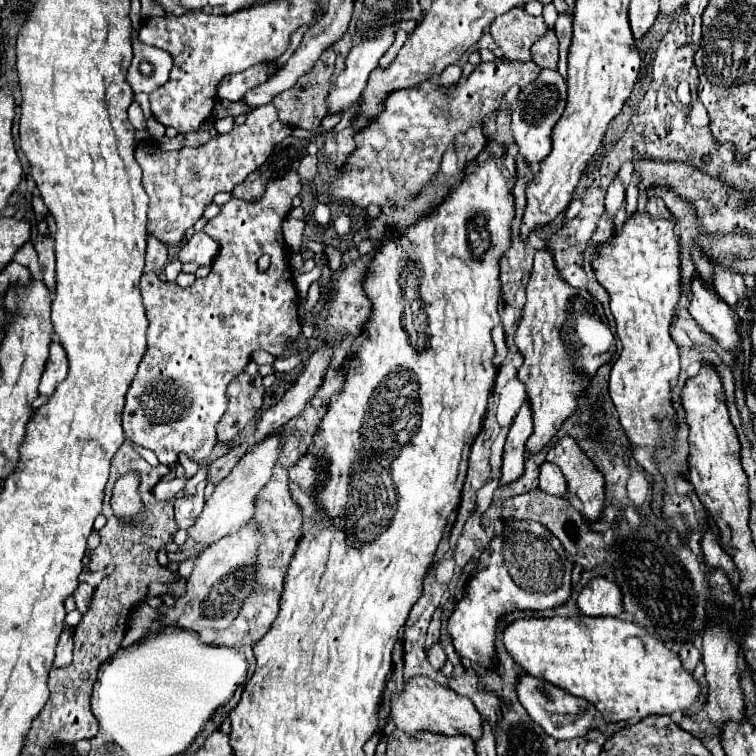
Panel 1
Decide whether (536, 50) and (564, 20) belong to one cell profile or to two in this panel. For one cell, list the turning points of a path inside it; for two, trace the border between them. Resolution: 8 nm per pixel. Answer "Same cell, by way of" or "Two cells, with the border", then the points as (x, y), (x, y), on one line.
Two cells, with the border (552, 29), (555, 30), (555, 35), (559, 40), (557, 69)

